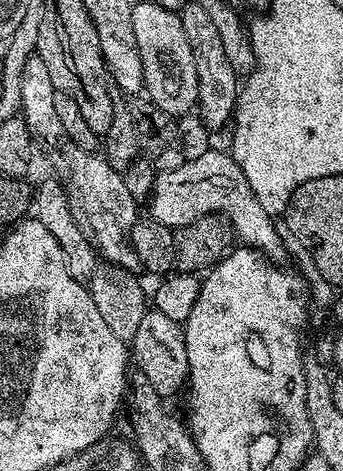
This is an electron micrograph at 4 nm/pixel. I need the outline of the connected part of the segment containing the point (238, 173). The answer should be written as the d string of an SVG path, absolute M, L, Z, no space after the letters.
M209 149L198 157L190 156L175 171L167 171L156 178L152 196L147 201L148 216L154 221L178 229L187 223L195 223L208 213L221 213L233 224L236 240L242 246L264 253L274 263L284 262L285 245L277 234L274 218L263 211L255 191L251 191L250 174L245 173L235 163L228 152L219 153Z

